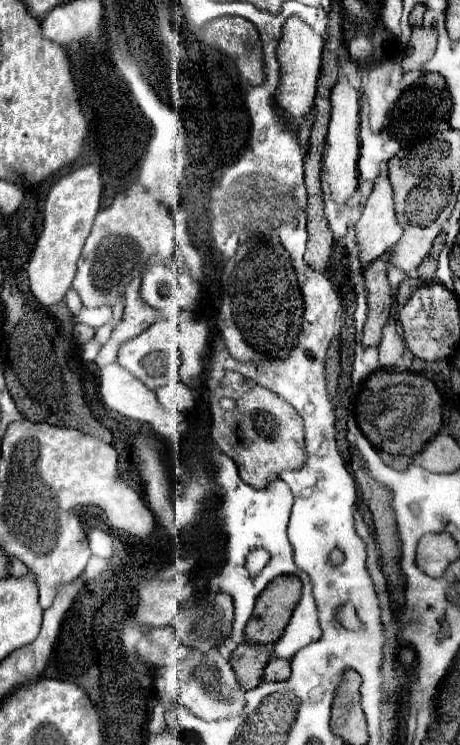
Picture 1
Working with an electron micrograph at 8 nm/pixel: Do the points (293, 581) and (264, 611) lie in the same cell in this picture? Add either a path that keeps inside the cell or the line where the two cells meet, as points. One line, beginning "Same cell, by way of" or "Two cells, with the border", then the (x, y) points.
Same cell, by way of (280, 599)

